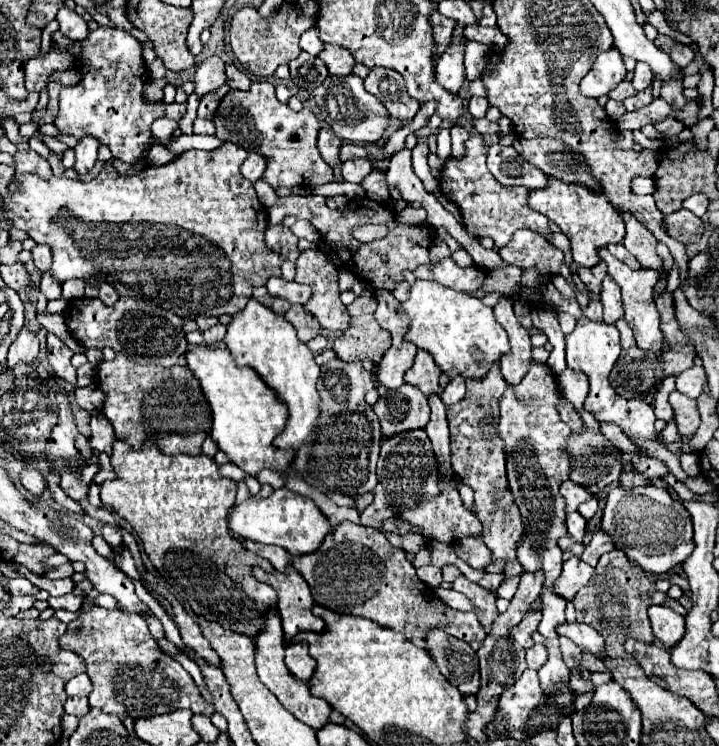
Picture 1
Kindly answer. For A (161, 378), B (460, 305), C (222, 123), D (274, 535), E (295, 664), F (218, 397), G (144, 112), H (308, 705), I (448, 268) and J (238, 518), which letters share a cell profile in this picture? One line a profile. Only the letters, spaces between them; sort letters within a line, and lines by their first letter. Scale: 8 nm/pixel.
A
B
C
D J
E
F
G
H
I

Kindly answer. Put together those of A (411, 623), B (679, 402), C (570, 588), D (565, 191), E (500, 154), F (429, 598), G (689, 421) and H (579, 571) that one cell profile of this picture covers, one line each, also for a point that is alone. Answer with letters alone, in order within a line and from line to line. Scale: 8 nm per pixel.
A F
B G
C H
D
E

